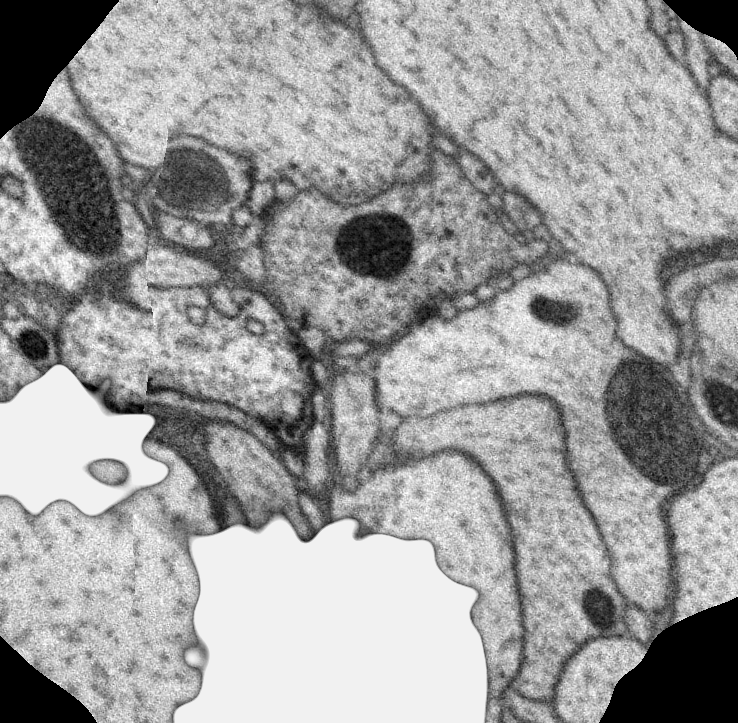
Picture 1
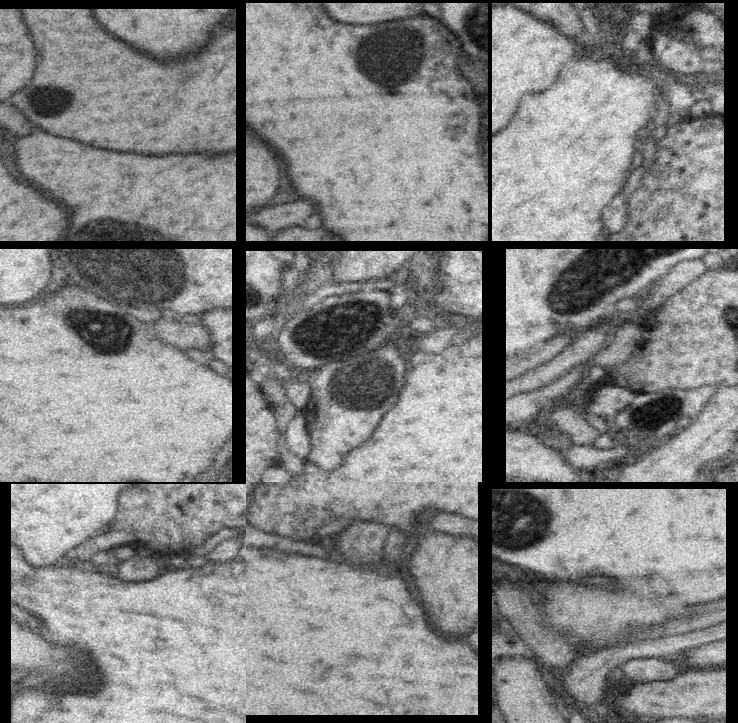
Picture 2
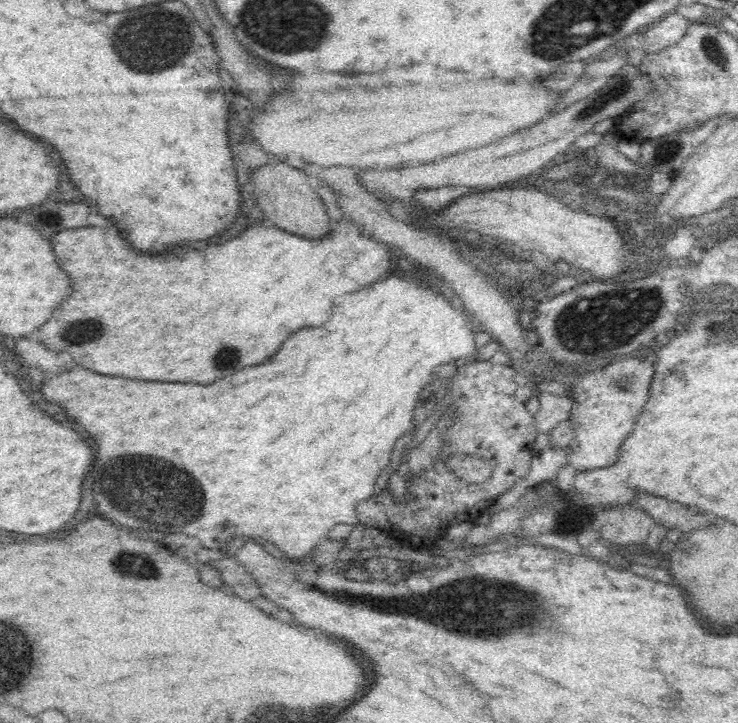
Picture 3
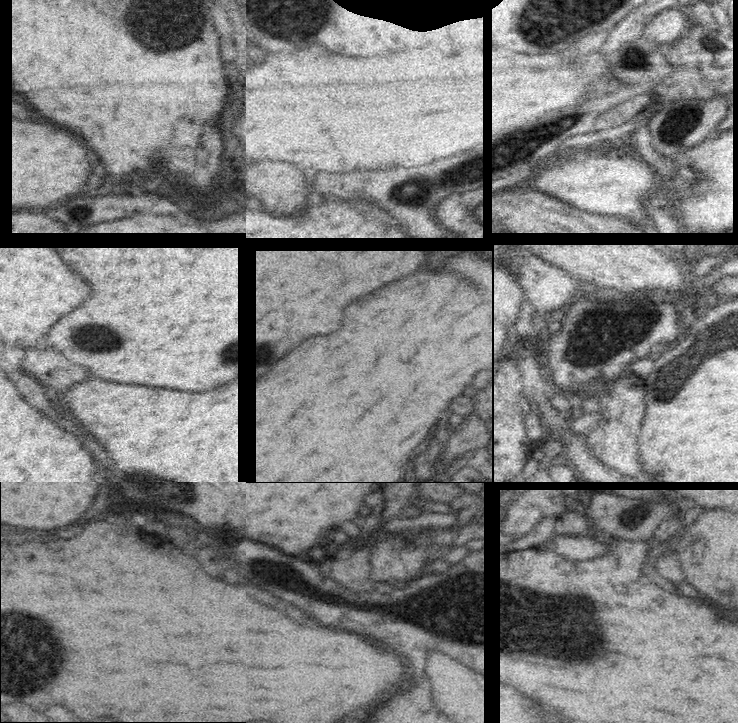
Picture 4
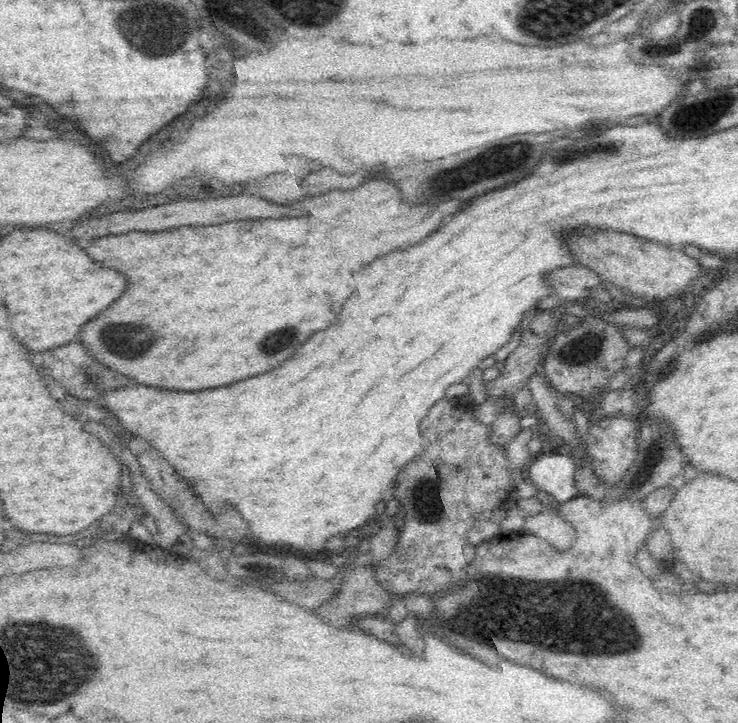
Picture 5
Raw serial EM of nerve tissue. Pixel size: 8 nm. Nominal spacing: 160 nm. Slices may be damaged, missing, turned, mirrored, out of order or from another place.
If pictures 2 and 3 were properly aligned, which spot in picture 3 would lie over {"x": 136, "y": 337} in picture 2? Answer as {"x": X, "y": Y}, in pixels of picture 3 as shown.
{"x": 151, "y": 571}

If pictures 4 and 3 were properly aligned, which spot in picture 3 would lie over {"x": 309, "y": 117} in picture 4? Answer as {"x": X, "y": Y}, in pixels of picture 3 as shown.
{"x": 318, "y": 120}

